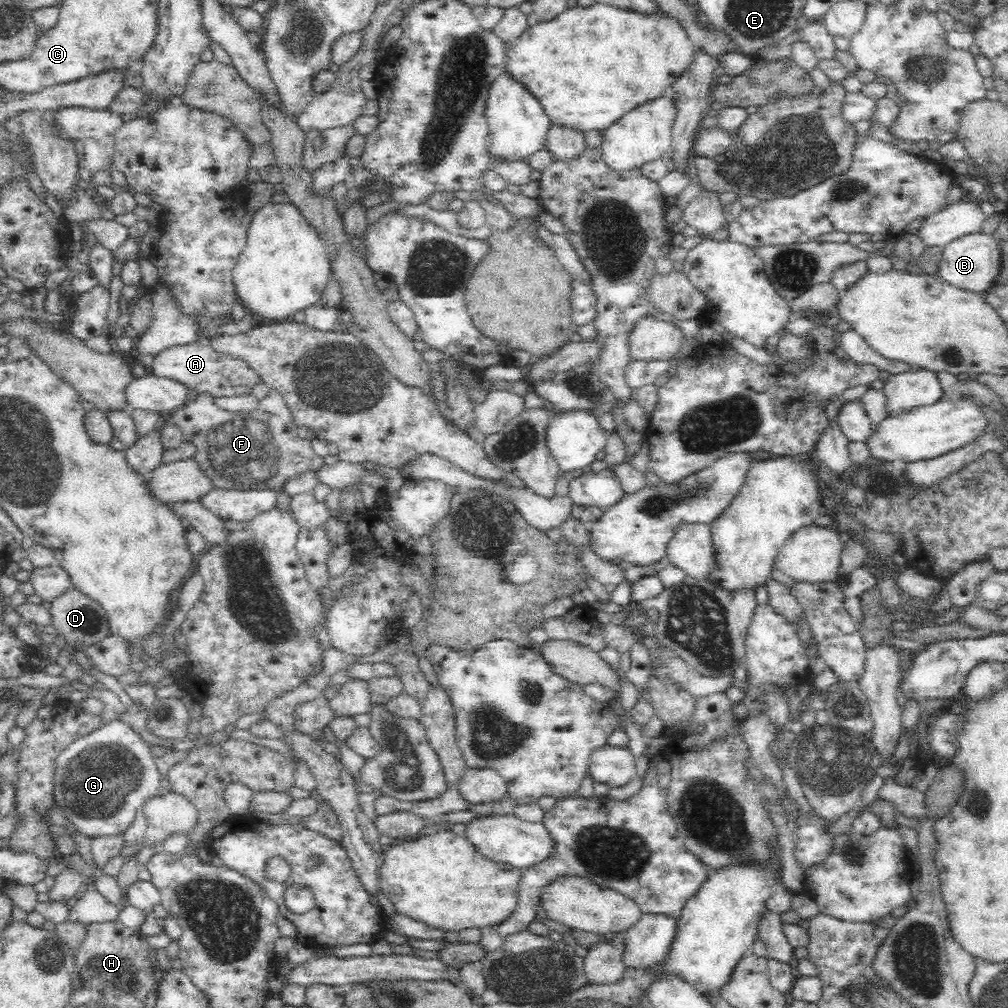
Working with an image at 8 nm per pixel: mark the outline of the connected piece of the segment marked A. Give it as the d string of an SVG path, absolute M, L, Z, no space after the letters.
M205 342L165 348L155 355L149 372L191 386L195 394L210 393L213 397L250 394L254 385L260 382L257 374L251 368L248 368L241 361L217 354Z

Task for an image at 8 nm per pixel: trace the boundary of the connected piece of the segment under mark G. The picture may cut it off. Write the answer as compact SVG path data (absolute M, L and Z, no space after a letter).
M114 719L78 738L58 755L53 782L56 804L85 837L122 834L136 812L158 794L162 778L154 760L150 745L140 734L128 722Z

